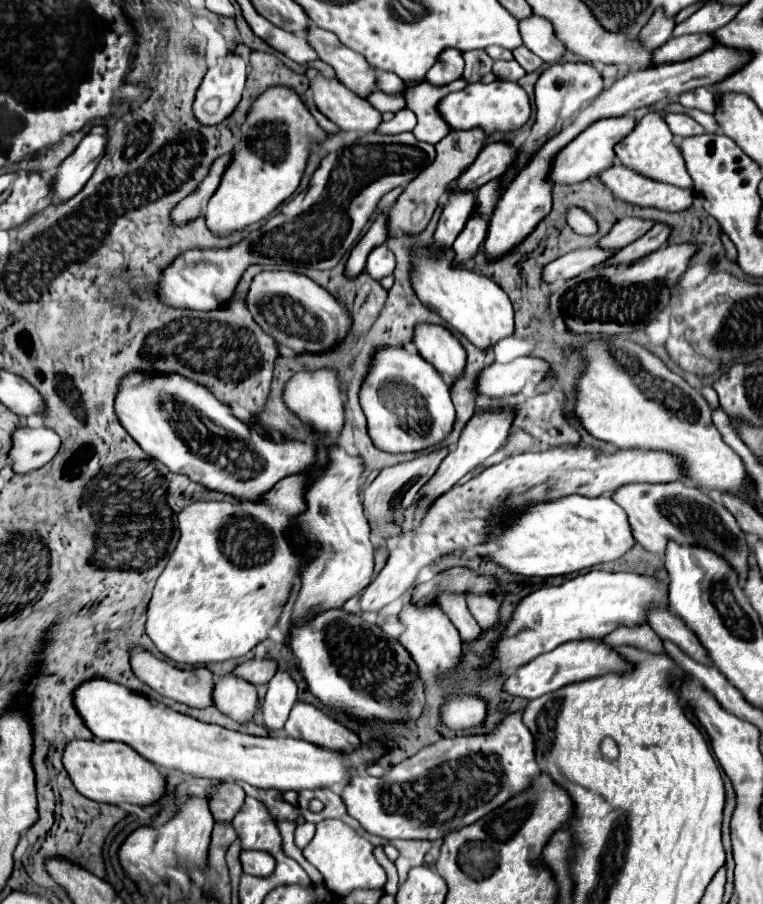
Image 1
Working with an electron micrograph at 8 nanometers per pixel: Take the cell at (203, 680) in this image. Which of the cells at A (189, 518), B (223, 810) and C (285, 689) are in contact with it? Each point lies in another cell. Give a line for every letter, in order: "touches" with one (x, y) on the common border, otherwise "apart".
A: touches (192, 666)
B: apart
C: apart

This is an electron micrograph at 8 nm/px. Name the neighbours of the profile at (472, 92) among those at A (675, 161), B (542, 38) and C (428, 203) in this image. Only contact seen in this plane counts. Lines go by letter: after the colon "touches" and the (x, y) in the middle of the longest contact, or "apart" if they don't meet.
A: apart
B: apart
C: touches (471, 128)

